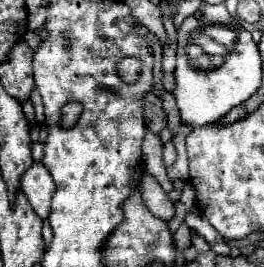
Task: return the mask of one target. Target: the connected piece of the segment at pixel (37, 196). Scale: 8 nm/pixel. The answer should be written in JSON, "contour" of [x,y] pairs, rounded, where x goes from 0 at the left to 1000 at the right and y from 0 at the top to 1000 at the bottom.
{"contour":[[[129,607],[83,659],[76,659],[76,704],[98,727],[106,757],[121,764],[129,794],[152,816],[174,816],[189,794],[189,749],[212,719],[212,697],[197,682],[197,659],[182,629],[159,607]]]}

